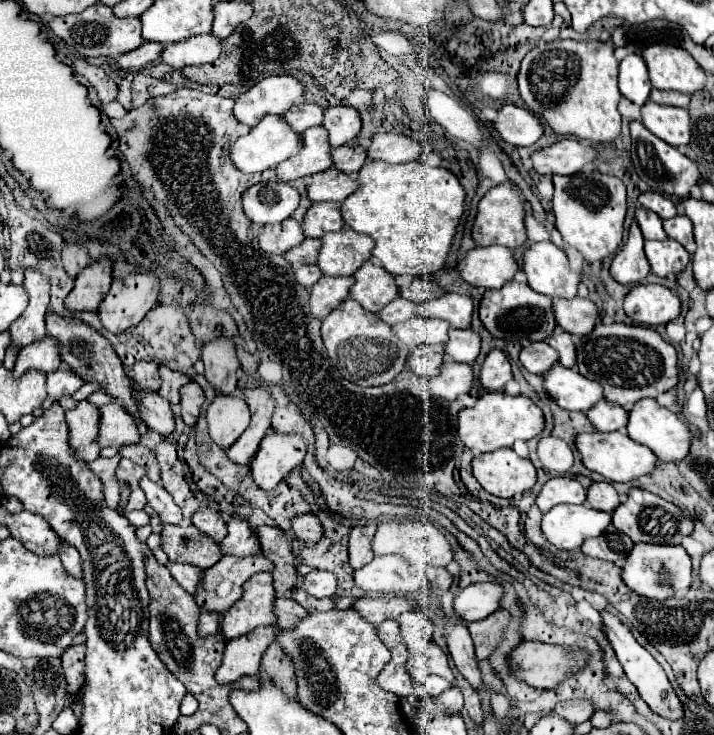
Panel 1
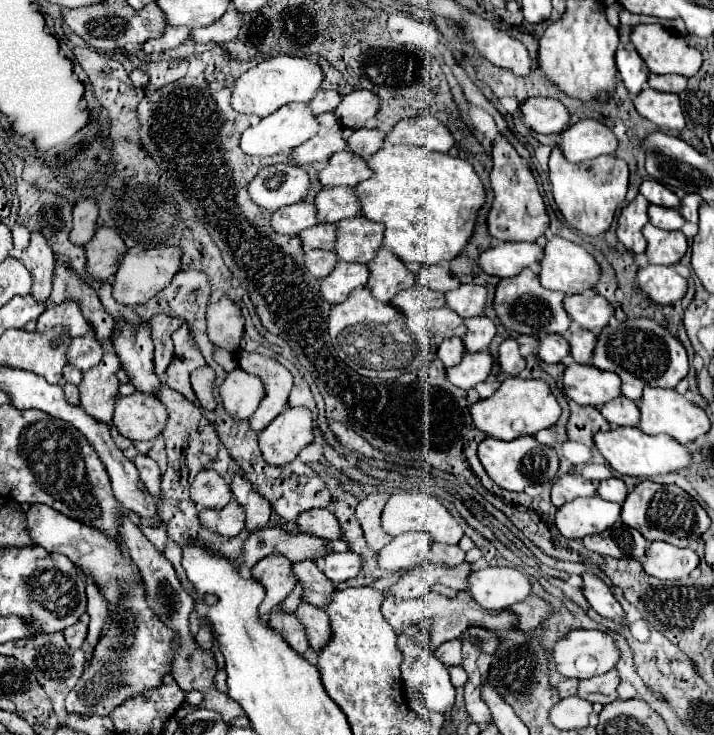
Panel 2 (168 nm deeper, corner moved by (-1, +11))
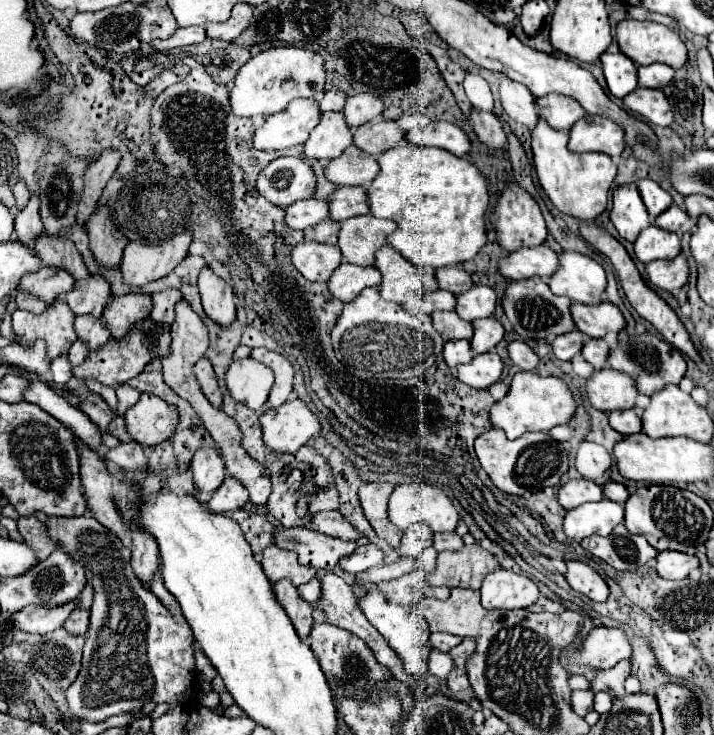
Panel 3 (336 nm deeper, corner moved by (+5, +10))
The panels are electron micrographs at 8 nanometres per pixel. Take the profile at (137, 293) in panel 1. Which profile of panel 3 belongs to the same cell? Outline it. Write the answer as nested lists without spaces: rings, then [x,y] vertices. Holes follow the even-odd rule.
[[[179,233],[161,245],[129,243],[123,253],[121,273],[127,287],[143,287],[169,275],[185,257],[191,243],[191,233]]]

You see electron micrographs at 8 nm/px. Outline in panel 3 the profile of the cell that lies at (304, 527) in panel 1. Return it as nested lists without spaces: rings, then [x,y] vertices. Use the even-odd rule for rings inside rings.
[[[337,511],[315,513],[311,517],[309,527],[323,533],[323,535],[337,537],[337,539],[347,539],[347,541],[355,541],[355,539],[361,537],[361,533],[345,517],[341,517],[341,513],[337,513]]]

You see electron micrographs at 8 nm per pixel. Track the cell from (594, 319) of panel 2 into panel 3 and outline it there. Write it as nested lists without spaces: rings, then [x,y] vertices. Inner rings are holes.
[[[571,303],[571,317],[575,327],[589,335],[589,337],[605,337],[609,331],[619,333],[625,327],[625,319],[621,311],[613,303],[599,303],[599,305],[583,305]]]

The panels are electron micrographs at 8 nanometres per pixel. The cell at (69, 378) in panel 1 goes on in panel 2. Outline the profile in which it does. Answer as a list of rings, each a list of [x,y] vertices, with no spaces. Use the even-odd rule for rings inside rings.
[[[89,332],[85,336],[73,338],[69,354],[67,354],[67,362],[77,366],[79,370],[87,370],[99,364],[101,356],[103,356],[103,344],[101,340],[97,340],[93,332]]]

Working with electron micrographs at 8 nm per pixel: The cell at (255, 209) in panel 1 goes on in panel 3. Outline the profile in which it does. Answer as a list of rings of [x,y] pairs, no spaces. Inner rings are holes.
[[[279,157],[257,177],[257,191],[277,207],[309,199],[315,191],[315,175],[305,159]]]

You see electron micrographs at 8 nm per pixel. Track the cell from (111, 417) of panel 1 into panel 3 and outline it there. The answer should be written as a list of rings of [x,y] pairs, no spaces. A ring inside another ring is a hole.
[[[141,393],[139,401],[123,417],[127,433],[143,447],[167,441],[177,425],[177,409],[149,393]]]

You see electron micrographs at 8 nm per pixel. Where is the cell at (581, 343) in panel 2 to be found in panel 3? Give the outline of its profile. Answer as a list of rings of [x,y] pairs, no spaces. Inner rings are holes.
[[[587,337],[585,339],[585,345],[581,349],[581,355],[587,363],[591,363],[595,369],[603,369],[607,367],[605,359],[607,359],[607,353],[609,353],[609,347],[603,339],[593,339],[593,337]]]

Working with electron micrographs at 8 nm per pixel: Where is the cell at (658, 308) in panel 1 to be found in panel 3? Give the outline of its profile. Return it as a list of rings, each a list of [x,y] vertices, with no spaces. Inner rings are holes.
[[[677,255],[671,261],[653,261],[645,267],[647,281],[655,291],[677,293],[689,275],[689,265],[683,255]]]

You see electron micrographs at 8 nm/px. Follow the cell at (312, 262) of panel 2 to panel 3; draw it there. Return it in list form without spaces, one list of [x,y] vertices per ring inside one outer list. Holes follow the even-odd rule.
[[[305,241],[297,245],[291,251],[291,261],[297,267],[297,271],[307,279],[307,281],[329,281],[331,273],[341,265],[341,253],[335,245],[325,245],[325,243],[315,243],[315,241]]]

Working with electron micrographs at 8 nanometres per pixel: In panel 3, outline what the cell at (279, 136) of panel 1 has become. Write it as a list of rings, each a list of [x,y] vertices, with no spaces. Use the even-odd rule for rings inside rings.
[[[315,99],[291,101],[283,111],[267,117],[267,121],[255,129],[253,147],[261,151],[279,151],[301,145],[307,141],[309,131],[319,123],[319,117],[321,111]]]

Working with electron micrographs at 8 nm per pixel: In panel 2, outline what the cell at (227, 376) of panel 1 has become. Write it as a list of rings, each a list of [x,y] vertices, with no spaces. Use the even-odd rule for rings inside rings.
[[[215,296],[207,306],[207,334],[217,348],[239,350],[245,318],[241,308],[229,296]]]

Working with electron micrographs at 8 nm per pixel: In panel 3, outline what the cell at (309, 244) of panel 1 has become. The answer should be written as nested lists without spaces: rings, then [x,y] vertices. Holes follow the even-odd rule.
[[[325,219],[313,229],[313,241],[335,245],[337,243],[337,233],[339,233],[339,223],[331,221],[331,219]]]

